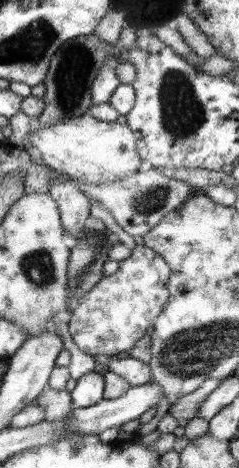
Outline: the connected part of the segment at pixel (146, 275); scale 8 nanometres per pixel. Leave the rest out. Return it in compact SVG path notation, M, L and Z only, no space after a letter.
M137 245L130 257L120 262L115 274L104 278L90 292L74 302L72 312L67 317L68 329L74 343L82 352L96 356L114 356L129 352L146 335L146 330L163 313L171 300L170 290L166 290L166 280L174 272L163 255L151 247Z

